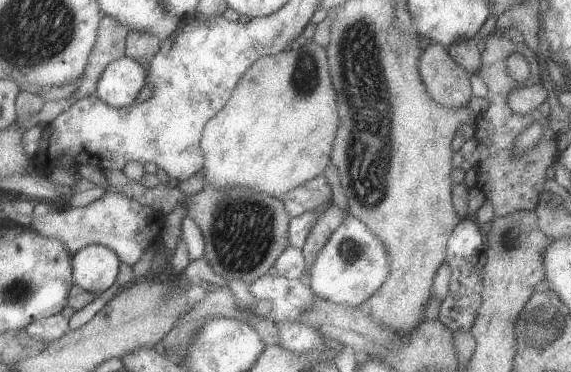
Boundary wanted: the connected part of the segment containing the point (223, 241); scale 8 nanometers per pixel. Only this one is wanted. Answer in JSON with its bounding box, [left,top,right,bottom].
[106,170,293,285]

